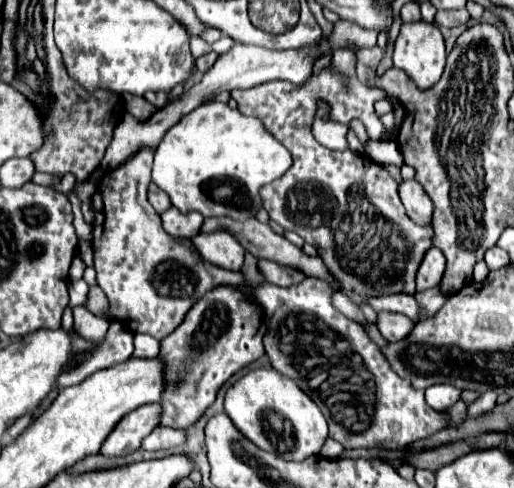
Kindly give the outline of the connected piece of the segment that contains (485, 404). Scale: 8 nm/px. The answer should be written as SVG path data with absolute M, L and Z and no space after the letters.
M484 393L484 395L482 395L482 399L478 399L478 401L476 401L476 403L470 407L468 415L470 415L470 417L474 417L474 415L478 415L478 413L490 411L490 409L496 405L496 397L498 397L498 395L492 395L492 393Z

